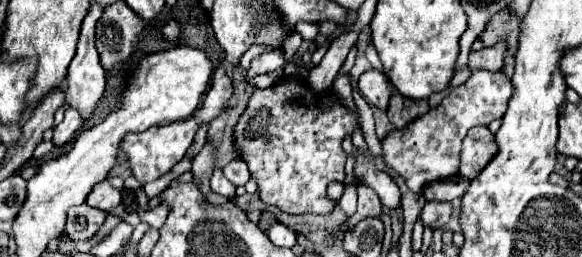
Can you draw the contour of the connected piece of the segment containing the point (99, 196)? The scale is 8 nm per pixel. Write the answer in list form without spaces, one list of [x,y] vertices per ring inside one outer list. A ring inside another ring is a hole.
[[[102,181],[100,185],[96,185],[94,189],[92,189],[92,193],[88,195],[88,199],[86,199],[86,203],[90,205],[90,207],[96,207],[96,209],[102,209],[102,211],[112,211],[114,207],[118,207],[120,205],[120,191],[118,189],[114,189],[108,181]]]

